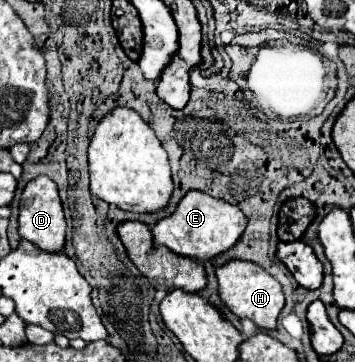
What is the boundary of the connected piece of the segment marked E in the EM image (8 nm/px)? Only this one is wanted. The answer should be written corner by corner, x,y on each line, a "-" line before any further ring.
189,190
181,198
181,202
175,206
175,212
171,216
161,218
151,228
151,234
153,234
153,244
157,246
167,246
169,250
181,256
189,256
193,260
209,260
229,250
239,240
245,226
247,226
247,218
237,206
225,200
213,198
205,192

